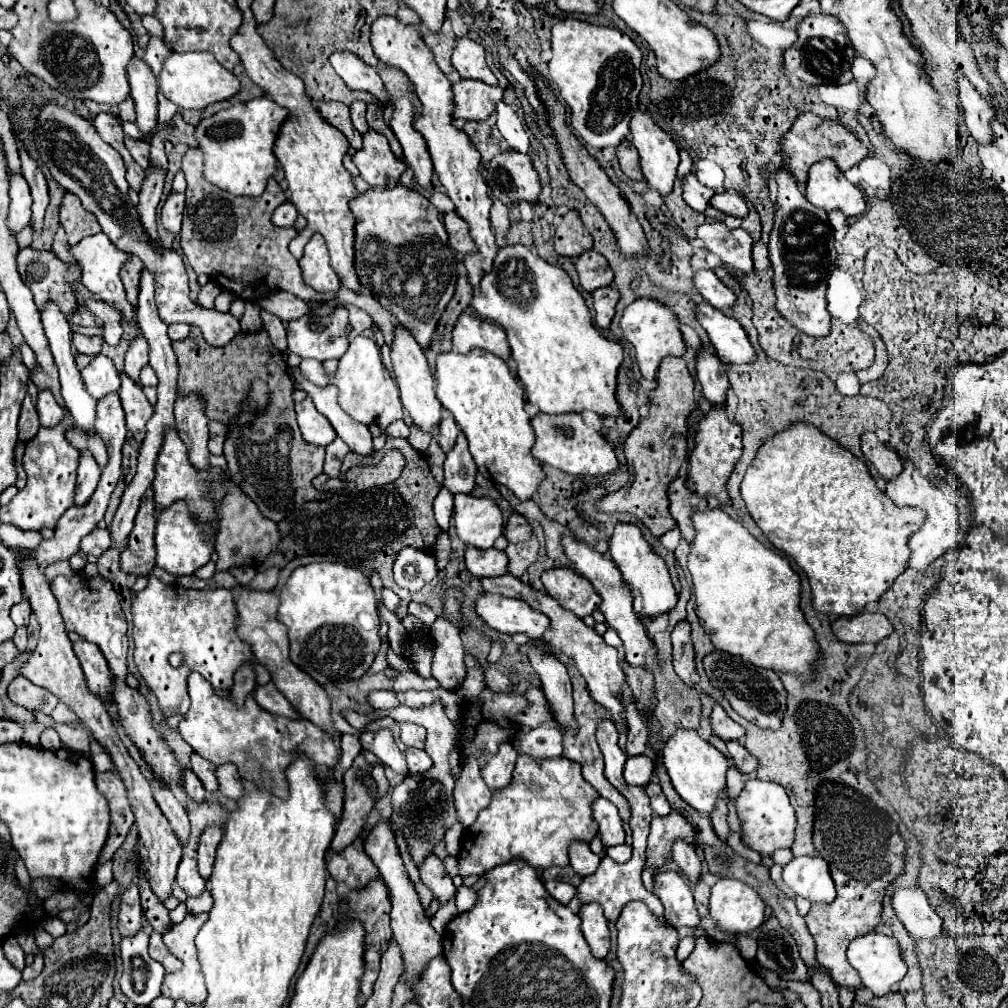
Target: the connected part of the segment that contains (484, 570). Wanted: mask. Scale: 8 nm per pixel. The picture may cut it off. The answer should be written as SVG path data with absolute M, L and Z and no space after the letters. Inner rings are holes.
M468 547L466 549L466 569L482 579L482 577L500 577L504 573L508 573L508 557L504 551L498 549L476 549L476 547Z

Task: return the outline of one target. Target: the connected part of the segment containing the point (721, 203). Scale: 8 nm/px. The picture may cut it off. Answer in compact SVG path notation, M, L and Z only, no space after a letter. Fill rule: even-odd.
M724 191L724 193L714 195L710 199L710 205L714 209L722 211L724 215L732 215L732 217L746 217L746 213L748 213L744 197L736 191Z

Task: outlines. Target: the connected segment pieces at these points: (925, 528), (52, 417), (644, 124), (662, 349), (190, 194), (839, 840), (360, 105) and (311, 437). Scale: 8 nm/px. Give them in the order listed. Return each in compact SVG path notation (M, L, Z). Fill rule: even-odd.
M904 459L904 471L898 475L898 479L886 483L886 495L898 507L918 507L926 513L926 519L924 519L920 531L914 533L908 541L910 551L912 551L910 561L908 561L908 569L926 571L932 561L936 561L944 551L948 551L956 545L956 535L958 535L956 495L954 493L944 493L938 487L934 487L928 479L924 479L918 473L918 469L908 459Z
M40 391L36 407L38 407L38 415L40 415L42 427L56 427L64 419L64 415L66 415L66 411L54 399L52 391Z
M636 113L632 117L630 133L640 155L640 169L648 189L658 191L662 197L668 195L680 163L676 143L652 121L648 113Z
M638 299L632 305L628 305L624 309L624 315L620 319L620 329L622 329L622 337L634 347L636 351L636 361L640 367L640 373L644 379L656 379L656 371L660 367L660 361L666 355L676 355L682 357L686 351L686 345L682 341L682 333L678 329L678 321L676 315L666 309L662 303L650 301L650 299Z
M188 149L182 157L182 171L186 175L186 209L180 231L180 245L188 257L190 267L196 273L206 273L220 287L240 295L246 301L262 299L270 291L284 289L304 301L332 301L338 305L336 293L318 293L302 281L298 261L290 255L288 243L298 233L286 227L272 225L272 213L286 199L282 187L268 179L268 185L260 197L234 197L222 191L202 177L202 155L200 149ZM212 219L214 219L214 239L212 239Z
M826 783L816 799L814 847L830 865L830 875L838 893L832 905L812 907L806 915L808 929L816 943L816 959L828 969L838 987L858 991L860 977L846 963L846 949L852 939L874 931L880 923L884 891L904 865L904 843L896 823L886 813L872 807L868 799L838 783Z
M354 101L350 105L350 113L352 113L352 121L354 121L354 127L364 133L368 129L368 123L366 123L366 103L364 101Z
M306 397L302 403L296 405L296 419L306 443L326 447L336 439L334 427L328 423L328 419L324 419L324 415L316 411L312 399Z

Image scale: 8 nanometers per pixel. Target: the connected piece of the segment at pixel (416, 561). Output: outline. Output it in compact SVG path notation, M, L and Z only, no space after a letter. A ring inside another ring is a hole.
M404 547L394 563L394 581L411 593L421 590L438 573L436 559L420 549Z

